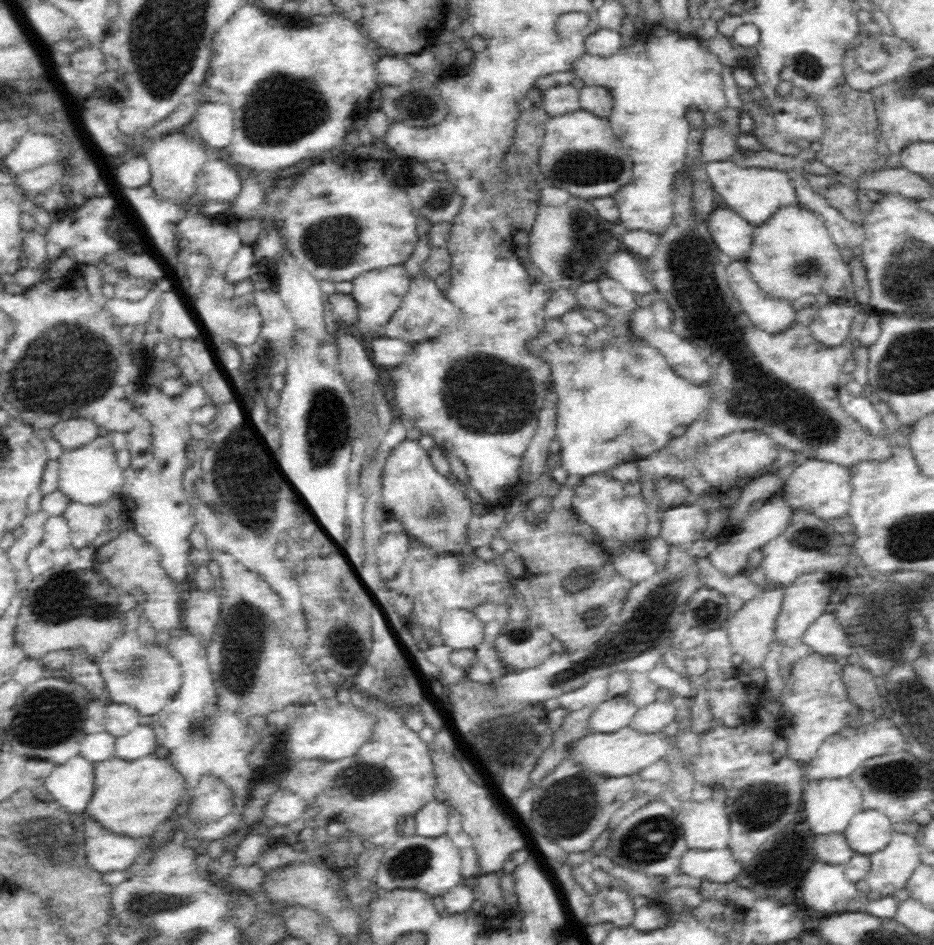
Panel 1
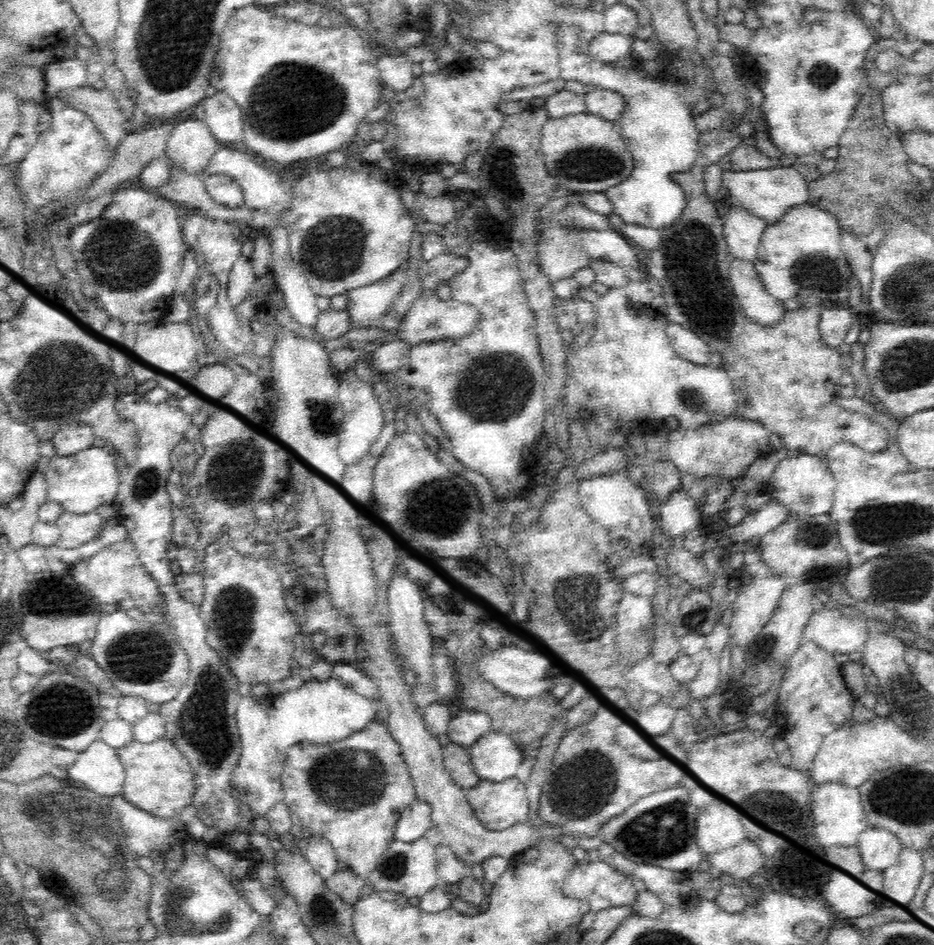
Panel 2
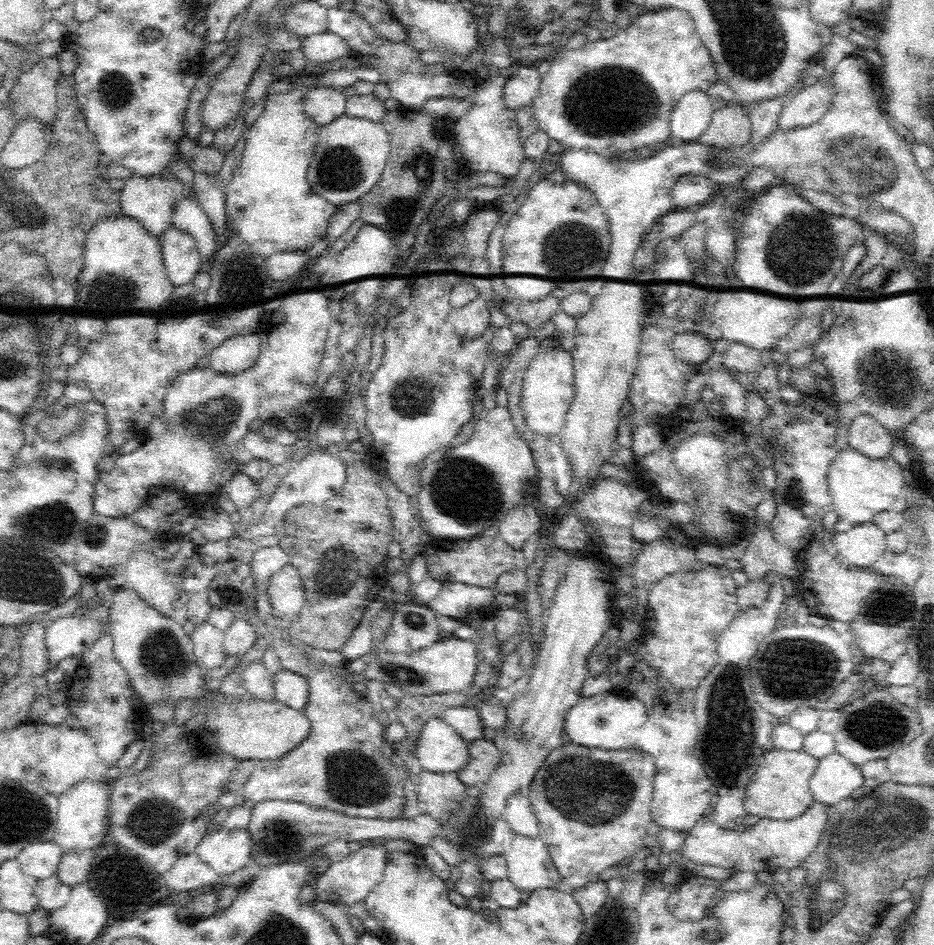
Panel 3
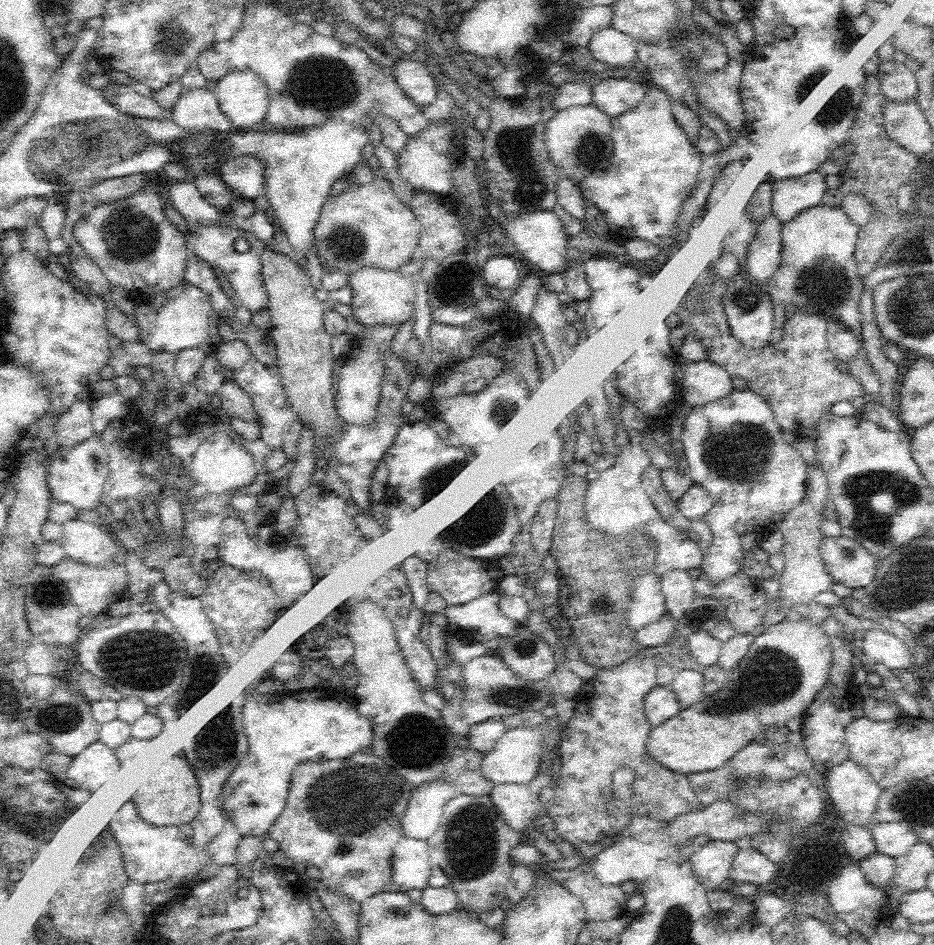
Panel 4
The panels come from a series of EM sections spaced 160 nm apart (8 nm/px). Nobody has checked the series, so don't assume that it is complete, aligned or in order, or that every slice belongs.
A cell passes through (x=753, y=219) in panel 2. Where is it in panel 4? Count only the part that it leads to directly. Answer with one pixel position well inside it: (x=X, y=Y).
(x=763, y=258)

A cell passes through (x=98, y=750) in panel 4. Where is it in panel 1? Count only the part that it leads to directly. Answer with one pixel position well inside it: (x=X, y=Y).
(x=70, y=785)

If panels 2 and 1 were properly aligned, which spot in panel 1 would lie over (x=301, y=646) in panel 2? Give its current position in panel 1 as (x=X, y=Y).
(x=315, y=668)

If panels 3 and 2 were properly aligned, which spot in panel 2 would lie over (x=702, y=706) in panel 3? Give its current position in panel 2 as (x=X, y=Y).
(x=237, y=690)

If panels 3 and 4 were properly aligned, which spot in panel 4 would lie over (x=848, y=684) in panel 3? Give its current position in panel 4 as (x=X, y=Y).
(x=88, y=675)

